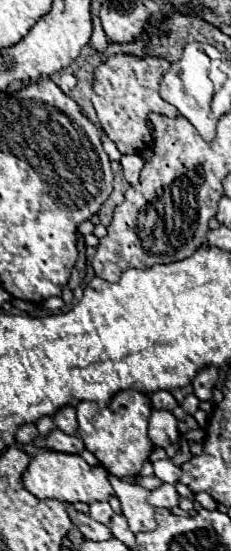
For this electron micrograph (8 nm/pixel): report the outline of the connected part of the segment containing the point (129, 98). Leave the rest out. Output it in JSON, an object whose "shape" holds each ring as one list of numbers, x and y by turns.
{"shape":[[115,55,95,69,93,107,101,121,101,129,113,139,123,155,137,153,151,145,153,137,149,131,149,114,159,113,177,117,177,109,159,97,159,81,169,63,159,57,137,57,137,55]]}

